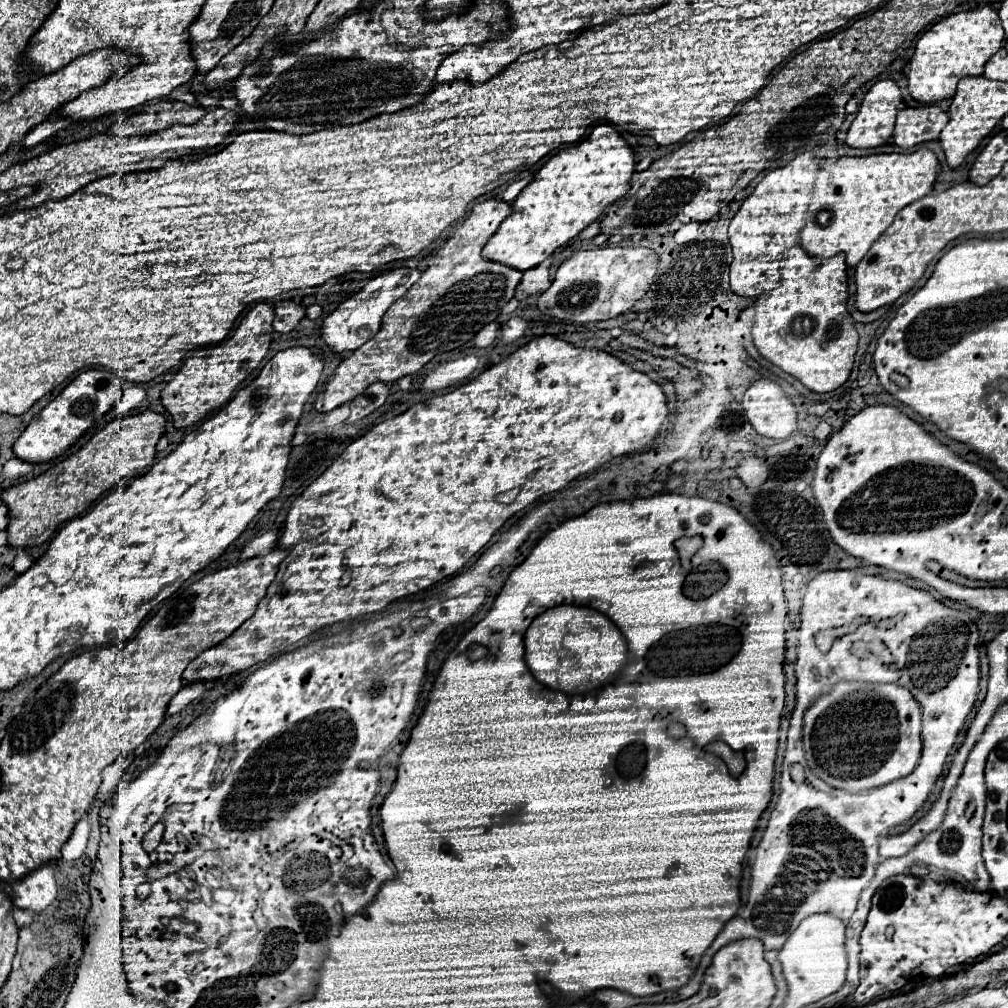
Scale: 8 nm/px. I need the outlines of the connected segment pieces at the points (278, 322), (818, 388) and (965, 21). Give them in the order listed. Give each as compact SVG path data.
M283 301L277 309L275 309L275 321L273 321L273 329L277 333L289 333L291 329L297 327L297 323L305 317L305 309L293 301Z
M801 245L787 249L781 265L781 285L769 293L759 295L755 301L755 311L757 315L753 325L753 341L767 361L797 377L807 389L815 393L835 391L847 381L853 369L853 357L857 353L857 331L851 315L847 313L845 253L837 253L829 259L819 259L811 257Z
M989 5L959 11L937 21L929 31L921 35L911 57L909 93L915 101L927 105L955 95L957 83L967 75L983 75L983 67L991 55L999 51L1003 43L1003 27L999 15Z

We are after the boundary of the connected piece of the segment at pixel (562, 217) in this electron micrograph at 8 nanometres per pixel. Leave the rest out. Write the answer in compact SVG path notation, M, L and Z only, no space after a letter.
M595 125L591 133L579 143L561 149L555 153L533 177L533 181L517 195L513 201L511 215L499 225L497 233L483 247L483 257L491 261L499 261L503 265L515 267L519 271L527 271L545 261L557 247L567 245L579 231L583 231L589 223L599 219L605 209L617 199L625 197L629 191L631 177L635 173L635 155L627 141L611 127L611 125Z

